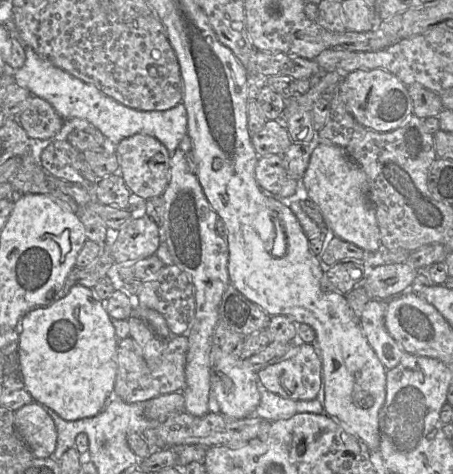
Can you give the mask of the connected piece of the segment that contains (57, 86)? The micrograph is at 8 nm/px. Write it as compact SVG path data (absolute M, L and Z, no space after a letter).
M25 47L24 65L13 71L15 83L28 89L33 96L49 102L63 119L82 118L89 121L113 144L135 134L156 138L172 154L187 135L187 112L180 102L165 111L141 111L127 107L104 94L96 86L83 82L68 72L41 58L31 47Z

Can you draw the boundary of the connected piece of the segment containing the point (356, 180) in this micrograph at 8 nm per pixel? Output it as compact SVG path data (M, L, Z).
M317 144L300 183L309 199L320 208L326 229L332 235L351 242L366 252L382 249L366 173L343 148L333 144Z

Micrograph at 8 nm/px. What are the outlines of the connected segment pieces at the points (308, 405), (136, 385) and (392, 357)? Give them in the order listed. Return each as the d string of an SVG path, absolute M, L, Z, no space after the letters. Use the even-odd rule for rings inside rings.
M259 380L258 390L260 392L260 402L254 413L250 416L274 421L289 419L298 413L324 413L323 404L318 398L313 400L291 400L283 398L265 389Z
M186 335L171 336L156 365L149 365L131 337L118 341L117 374L114 395L126 403L144 403L157 396L182 392L186 384L185 365L188 351Z
M371 299L360 316L359 324L377 357L389 370L399 364L404 350L385 327L387 303L388 300Z

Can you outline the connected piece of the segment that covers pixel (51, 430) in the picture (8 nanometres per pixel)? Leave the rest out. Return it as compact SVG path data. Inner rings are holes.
M32 402L14 413L15 424L25 443L37 458L49 458L57 444L57 430L43 405Z

